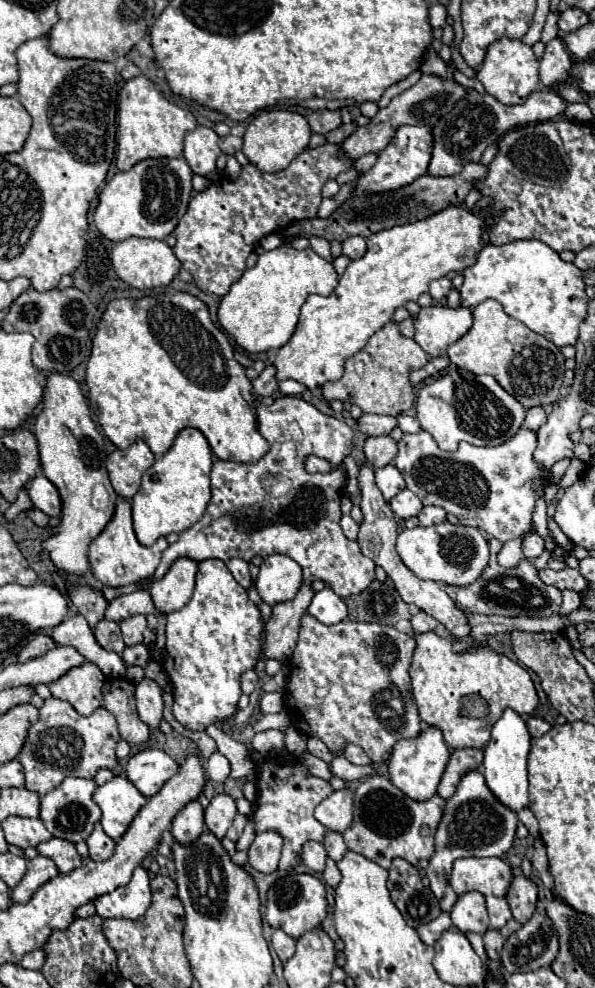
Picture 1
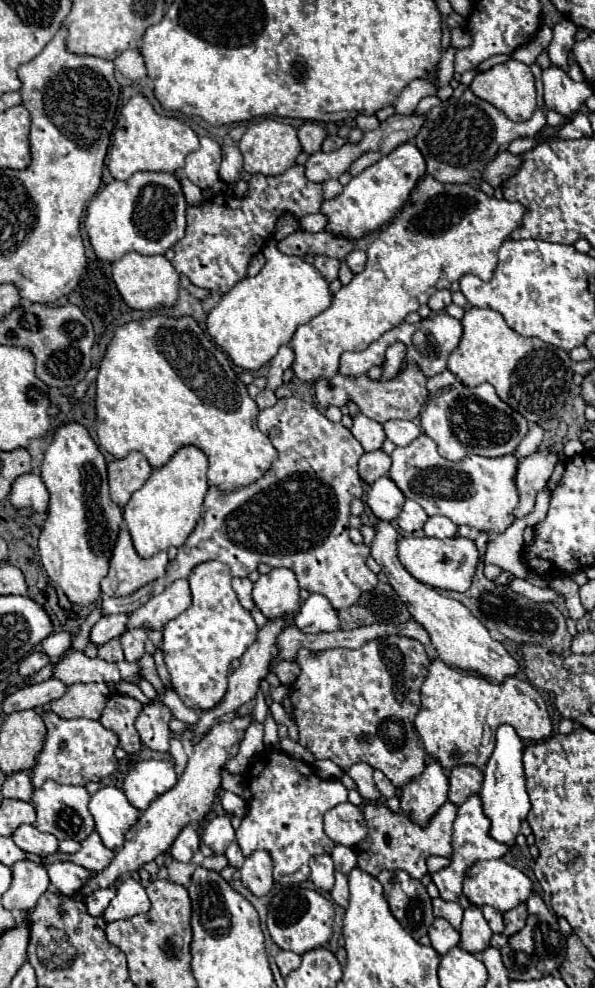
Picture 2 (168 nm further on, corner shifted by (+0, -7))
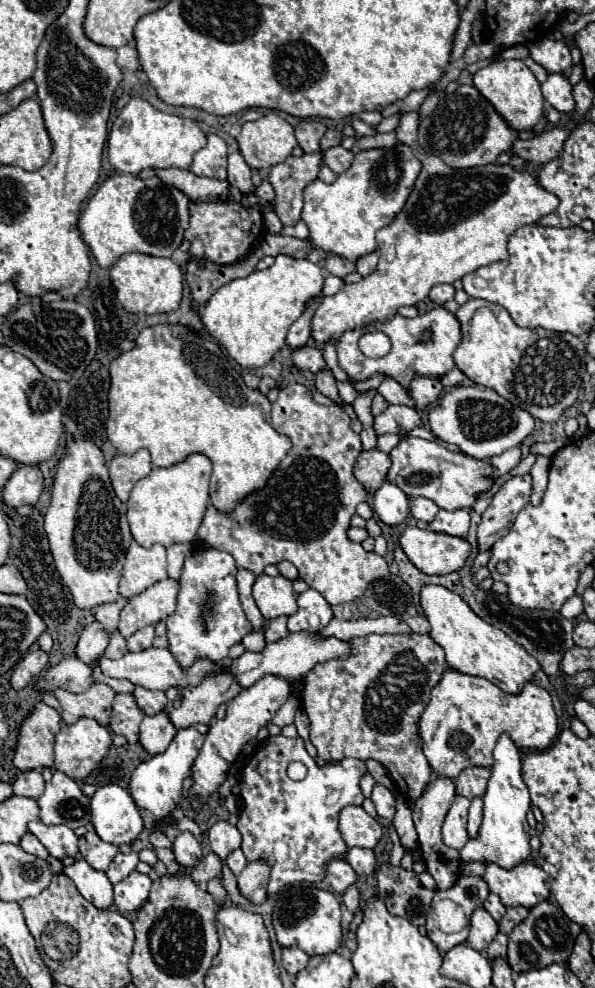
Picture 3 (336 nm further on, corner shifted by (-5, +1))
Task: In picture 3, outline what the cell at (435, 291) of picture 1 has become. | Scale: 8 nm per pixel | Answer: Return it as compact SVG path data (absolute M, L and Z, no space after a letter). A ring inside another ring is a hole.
M439 284L439 286L433 286L431 292L429 292L429 298L435 302L435 304L445 304L447 300L453 300L455 296L455 288L451 284Z

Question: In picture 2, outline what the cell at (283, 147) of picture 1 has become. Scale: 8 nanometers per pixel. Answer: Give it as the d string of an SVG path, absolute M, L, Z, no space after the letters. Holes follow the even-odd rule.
M264 118L262 122L250 126L242 140L238 142L238 148L244 156L244 170L250 174L264 174L264 176L280 176L284 174L302 152L298 132L282 122L276 122L272 118Z

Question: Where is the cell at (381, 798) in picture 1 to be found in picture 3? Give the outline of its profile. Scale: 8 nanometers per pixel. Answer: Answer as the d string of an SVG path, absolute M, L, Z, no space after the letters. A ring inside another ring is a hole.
M455 796L453 806L449 808L445 824L443 824L443 842L451 848L461 850L465 846L465 842L469 840L467 810L469 810L469 798Z

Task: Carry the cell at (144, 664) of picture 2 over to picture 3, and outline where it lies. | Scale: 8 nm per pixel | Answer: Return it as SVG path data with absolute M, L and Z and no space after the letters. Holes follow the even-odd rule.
M219 674L219 676L207 676L207 680L203 680L199 686L195 688L185 688L183 690L183 702L175 708L167 708L167 716L171 720L171 724L175 728L189 728L193 724L209 724L217 712L217 708L221 704L231 702L243 688L239 688L239 684L235 684L235 680L231 680L231 676L227 674Z

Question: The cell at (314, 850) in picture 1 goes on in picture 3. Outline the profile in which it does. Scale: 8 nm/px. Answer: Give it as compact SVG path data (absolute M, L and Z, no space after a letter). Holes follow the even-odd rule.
M331 860L327 864L327 880L337 894L343 894L351 884L357 882L357 874L345 860Z

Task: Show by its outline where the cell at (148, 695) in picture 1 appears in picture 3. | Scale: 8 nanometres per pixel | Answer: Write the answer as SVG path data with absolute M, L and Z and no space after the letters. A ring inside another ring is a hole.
M159 712L155 716L145 716L141 722L141 734L139 734L139 744L151 754L159 754L167 750L167 744L171 744L175 736L175 726L167 718L165 712Z

